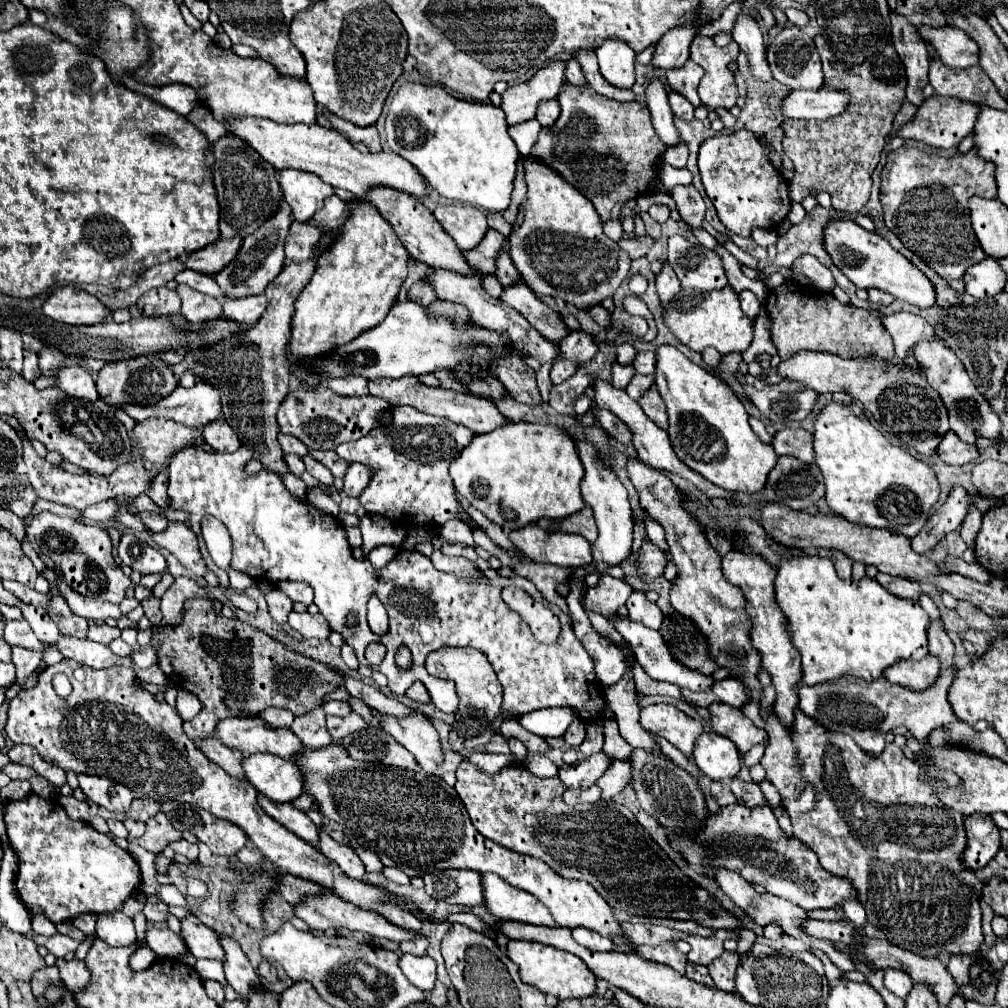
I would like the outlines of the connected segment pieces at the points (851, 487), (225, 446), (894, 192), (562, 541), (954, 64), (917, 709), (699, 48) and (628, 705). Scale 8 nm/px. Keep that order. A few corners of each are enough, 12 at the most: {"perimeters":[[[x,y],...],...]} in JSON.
{"perimeters":[[[855,404],[813,422],[833,512],[917,536],[935,472]],[[225,420],[203,428],[203,440],[215,452],[235,452],[241,446]],[[903,146],[881,170],[885,226],[959,292],[985,258],[967,200],[995,164]],[[535,524],[509,540],[533,562],[577,568],[593,562],[577,534]],[[919,28],[949,68],[977,64],[977,44],[957,28]],[[939,672],[925,692],[883,676],[803,686],[799,708],[881,754],[889,730],[923,740],[957,720]],[[695,36],[689,58],[705,70],[699,96],[709,110],[731,108],[737,88],[727,64],[735,42],[717,48]],[[627,674],[605,690],[605,702],[615,712],[621,736],[647,752],[659,752],[639,724],[639,702]]]}

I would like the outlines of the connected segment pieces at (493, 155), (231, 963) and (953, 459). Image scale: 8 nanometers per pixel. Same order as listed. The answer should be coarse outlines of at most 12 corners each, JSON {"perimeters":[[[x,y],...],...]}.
{"perimeters":[[[407,82],[389,150],[441,196],[509,206],[521,154],[501,108]],[[221,936],[225,976],[241,1002],[261,986],[239,944]],[[947,432],[937,456],[949,466],[977,460],[977,448]]]}

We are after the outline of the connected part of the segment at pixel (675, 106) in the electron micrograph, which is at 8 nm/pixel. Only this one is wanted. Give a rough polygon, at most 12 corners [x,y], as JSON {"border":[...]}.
{"border":[[669,92],[675,118],[691,122],[693,106],[677,92]]}

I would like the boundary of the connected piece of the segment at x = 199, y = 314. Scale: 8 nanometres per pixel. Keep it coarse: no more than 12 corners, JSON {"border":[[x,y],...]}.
{"border":[[185,284],[177,286],[181,316],[203,322],[221,316],[221,302]]}

